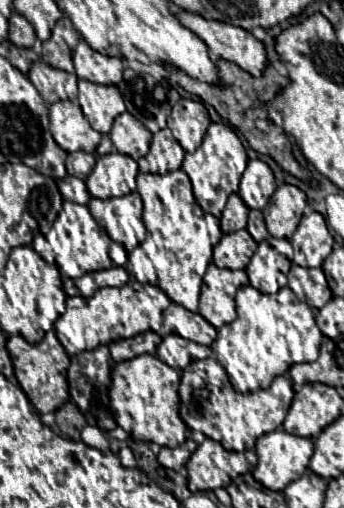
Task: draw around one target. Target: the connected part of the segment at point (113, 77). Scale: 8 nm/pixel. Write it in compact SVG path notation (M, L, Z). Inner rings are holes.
M79 39L73 51L73 65L75 65L75 75L91 83L119 85L123 79L121 59L97 53L87 45L85 39Z

